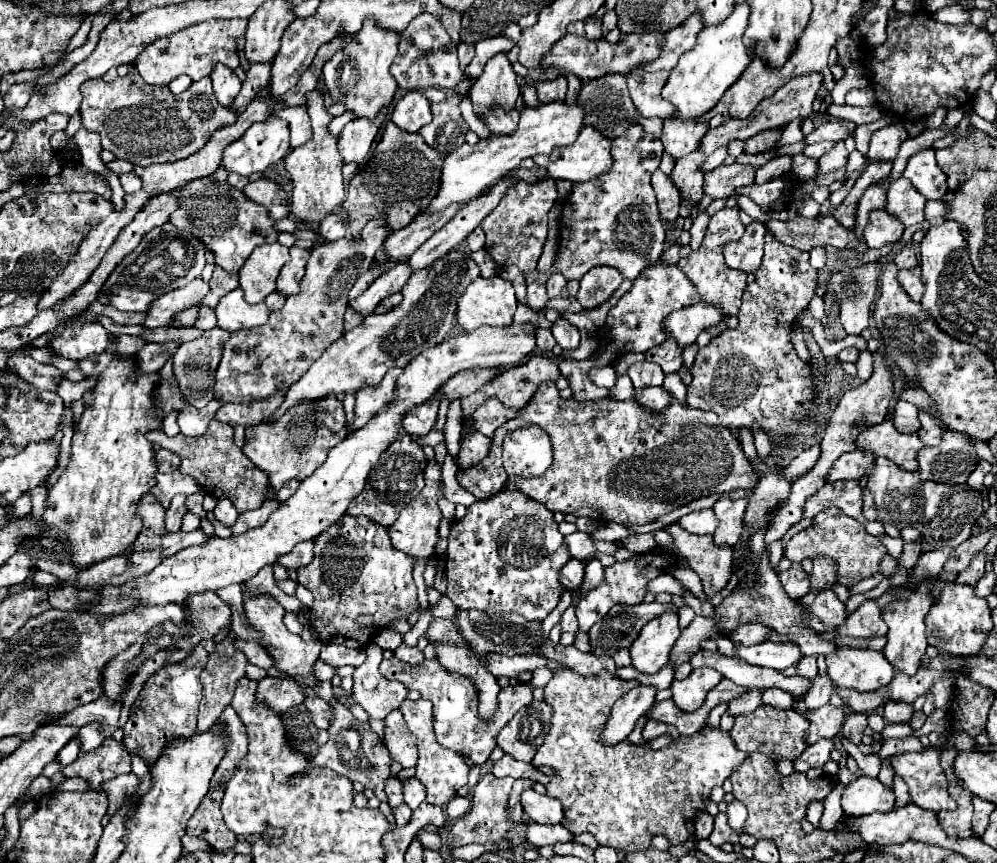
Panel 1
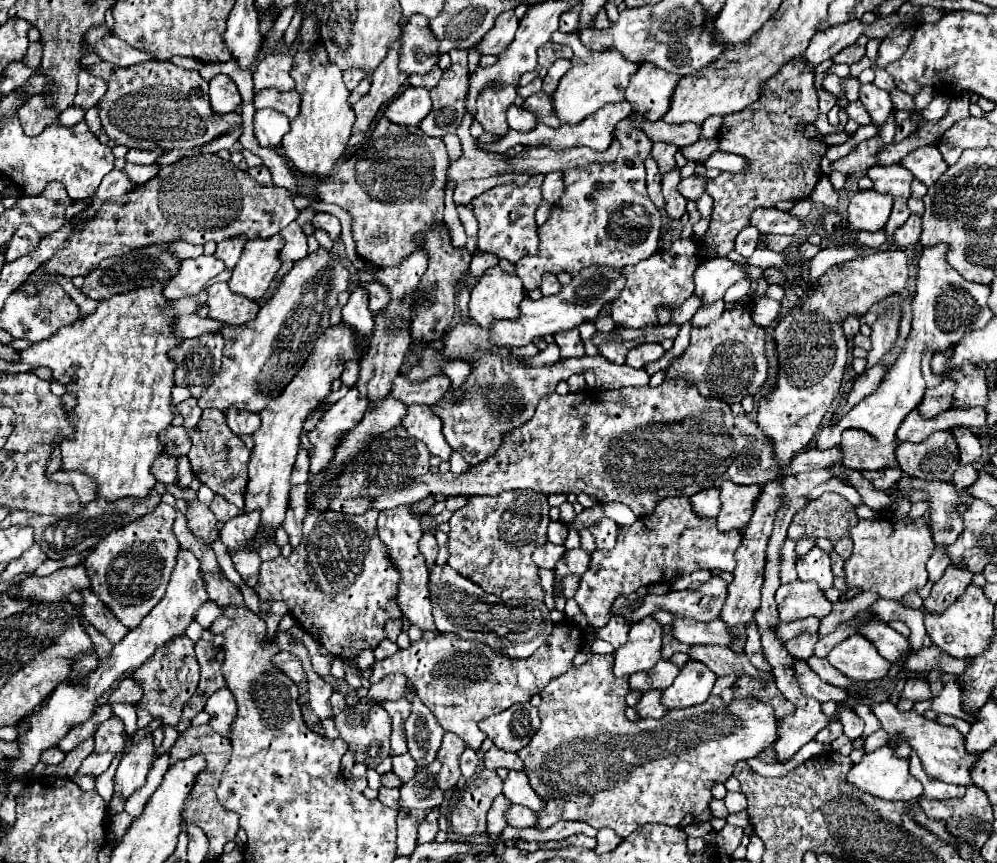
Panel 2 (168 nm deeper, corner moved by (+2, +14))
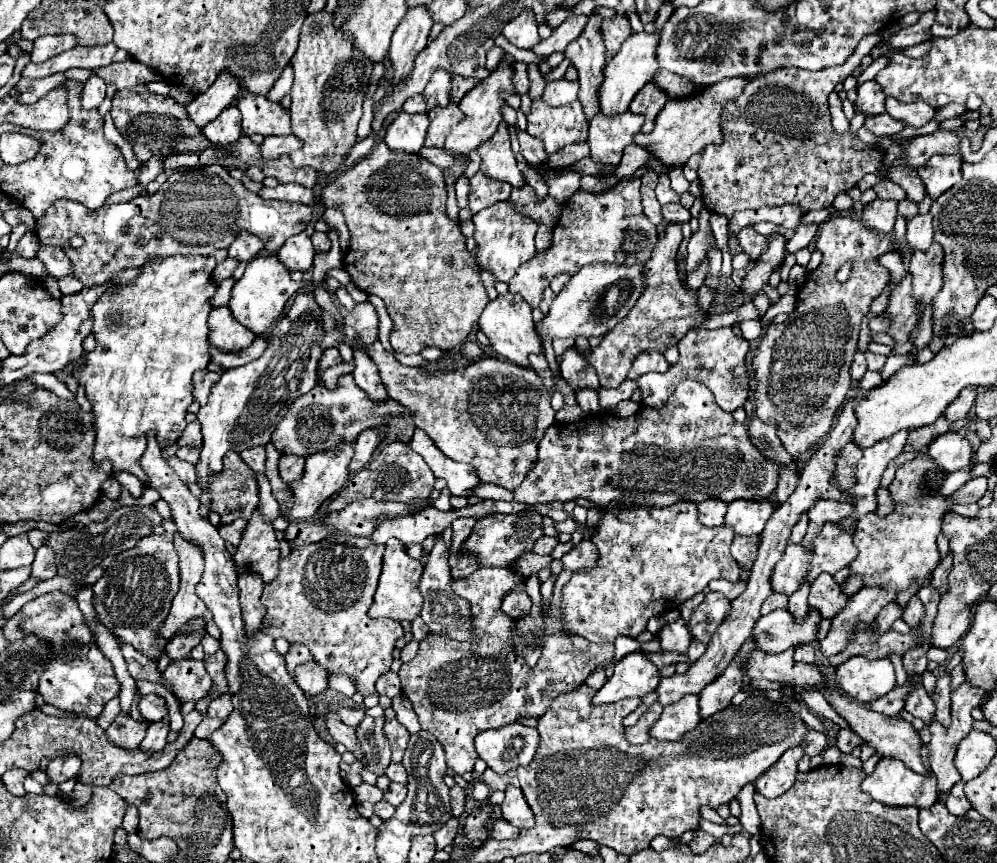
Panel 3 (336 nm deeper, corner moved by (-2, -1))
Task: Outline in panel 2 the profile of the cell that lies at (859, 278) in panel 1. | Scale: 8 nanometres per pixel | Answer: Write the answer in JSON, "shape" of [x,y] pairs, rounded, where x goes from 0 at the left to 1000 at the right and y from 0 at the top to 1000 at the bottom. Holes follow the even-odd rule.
{"shape":[[[851,367],[849,372],[847,372],[847,388],[849,388],[849,393],[851,393],[851,402],[855,404],[857,402],[857,388],[863,384],[863,372],[859,370],[859,367]]]}

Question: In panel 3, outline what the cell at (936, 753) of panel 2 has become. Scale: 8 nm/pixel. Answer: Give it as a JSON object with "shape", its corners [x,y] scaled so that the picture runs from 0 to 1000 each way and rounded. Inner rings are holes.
{"shape":[[[828,797],[824,804],[826,804],[826,809],[839,820],[839,825],[841,825],[847,834],[851,834],[853,844],[855,844],[861,853],[865,853],[865,855],[869,857],[869,862],[873,862],[873,864],[879,869],[881,876],[885,876],[885,878],[889,878],[889,876],[891,876],[891,878],[901,878],[901,881],[905,881],[911,890],[915,890],[917,895],[921,895],[921,897],[931,897],[931,888],[925,883],[925,876],[923,876],[923,869],[925,869],[929,862],[925,860],[923,848],[915,844],[915,839],[911,839],[909,834],[905,834],[905,832],[901,832],[901,830],[899,830],[899,832],[883,830],[881,825],[875,825],[875,823],[871,823],[869,818],[851,811],[849,806],[845,806],[845,804],[843,804],[841,800],[837,800],[837,797]]]}

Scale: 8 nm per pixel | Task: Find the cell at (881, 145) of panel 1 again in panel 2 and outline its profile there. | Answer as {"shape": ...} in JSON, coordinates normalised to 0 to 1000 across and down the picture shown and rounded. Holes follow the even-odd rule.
{"shape":[[[871,96],[871,98],[863,98],[863,112],[861,112],[867,124],[871,126],[873,136],[875,136],[875,143],[879,147],[883,147],[889,136],[893,133],[895,129],[895,117],[893,117],[893,108],[891,105],[885,105],[881,103],[877,96]]]}

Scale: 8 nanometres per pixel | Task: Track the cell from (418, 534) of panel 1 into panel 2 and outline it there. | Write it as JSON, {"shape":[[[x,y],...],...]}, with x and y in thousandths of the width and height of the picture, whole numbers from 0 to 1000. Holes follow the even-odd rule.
{"shape":[[[409,585],[383,592],[379,599],[379,622],[389,634],[389,645],[393,645],[393,652],[401,664],[401,678],[399,678],[401,708],[405,710],[405,715],[409,715],[411,722],[419,724],[423,731],[437,733],[437,724],[433,717],[433,701],[429,692],[429,657],[423,641],[419,638],[419,627],[423,622],[421,599],[413,597]]]}

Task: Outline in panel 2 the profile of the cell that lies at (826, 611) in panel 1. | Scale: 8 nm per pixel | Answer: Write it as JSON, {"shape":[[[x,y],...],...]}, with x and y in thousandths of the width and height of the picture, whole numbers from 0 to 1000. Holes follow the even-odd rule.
{"shape":[[[794,673],[790,678],[782,678],[778,685],[778,701],[782,720],[798,720],[806,715],[828,715],[835,708],[835,699],[826,692],[816,673]]]}

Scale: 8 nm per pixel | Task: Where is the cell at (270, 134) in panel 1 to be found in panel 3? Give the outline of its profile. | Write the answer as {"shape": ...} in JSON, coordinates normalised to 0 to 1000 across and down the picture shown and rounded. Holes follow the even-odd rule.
{"shape":[[[291,155],[291,158],[267,158],[263,169],[261,169],[265,185],[281,183],[283,178],[291,178],[297,171],[301,171],[301,162],[297,162],[295,155]]]}

